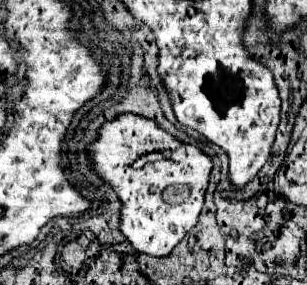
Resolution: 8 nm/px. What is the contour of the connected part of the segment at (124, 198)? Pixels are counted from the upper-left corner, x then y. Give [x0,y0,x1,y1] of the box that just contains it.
[85,114,213,256]

